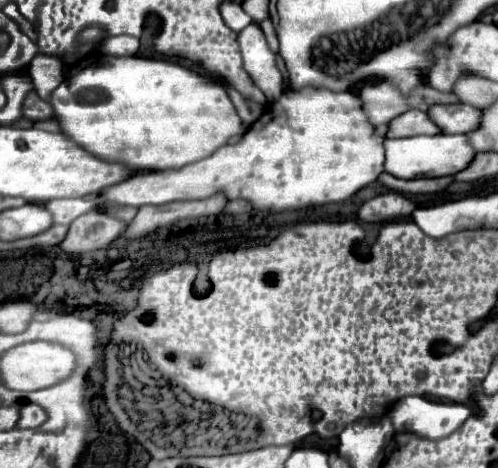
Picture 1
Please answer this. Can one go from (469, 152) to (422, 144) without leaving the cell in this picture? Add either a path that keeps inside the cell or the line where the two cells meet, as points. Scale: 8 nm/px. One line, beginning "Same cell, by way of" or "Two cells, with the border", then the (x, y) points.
Same cell, by way of (438, 153)

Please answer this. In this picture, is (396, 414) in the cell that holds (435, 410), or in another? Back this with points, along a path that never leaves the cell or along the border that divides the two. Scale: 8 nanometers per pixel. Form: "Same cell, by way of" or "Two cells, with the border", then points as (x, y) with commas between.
Same cell, by way of (415, 410)

